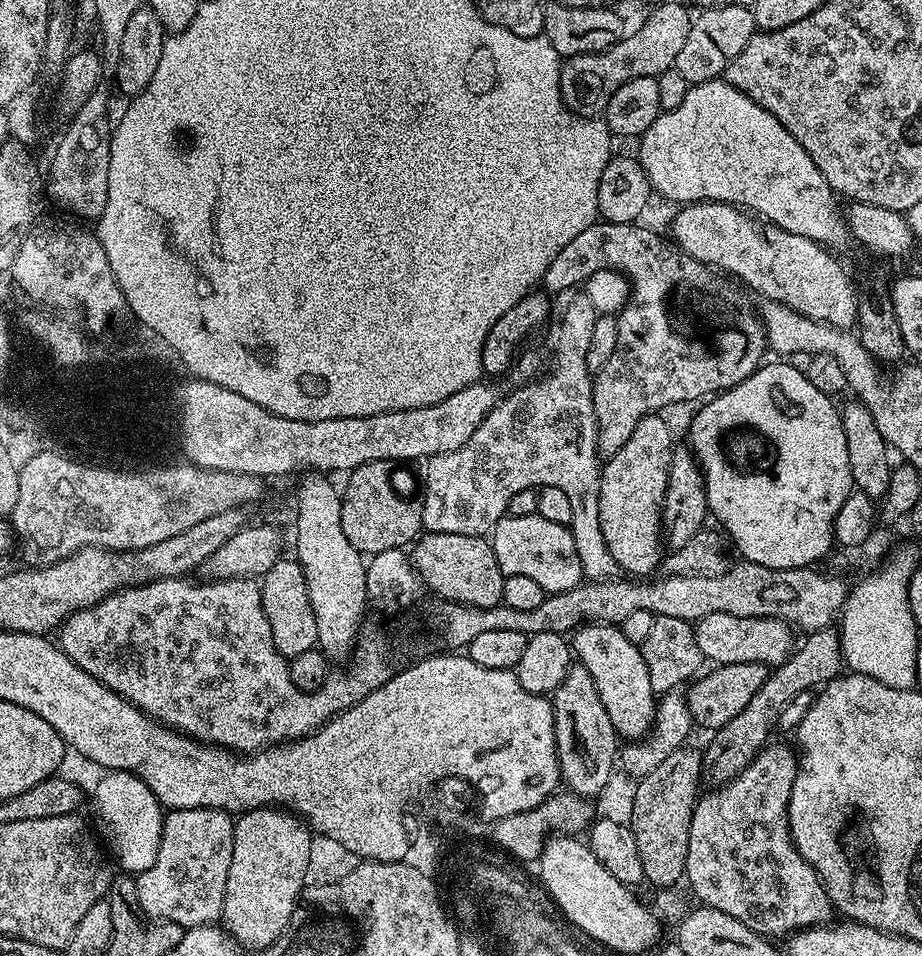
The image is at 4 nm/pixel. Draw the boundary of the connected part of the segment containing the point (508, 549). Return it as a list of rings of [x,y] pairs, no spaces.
[[[538,515],[530,516],[509,516],[500,517],[495,528],[490,533],[490,543],[494,550],[494,558],[498,558],[498,566],[504,577],[522,574],[542,586],[545,594],[553,592],[565,592],[574,586],[578,586],[585,579],[582,570],[582,562],[578,558],[578,550],[574,550],[574,538],[571,527],[559,524],[558,522],[546,522],[546,518]]]

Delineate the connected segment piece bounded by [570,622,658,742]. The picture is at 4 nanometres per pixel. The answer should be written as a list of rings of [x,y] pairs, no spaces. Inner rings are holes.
[[[589,622],[576,629],[570,640],[570,648],[575,659],[582,666],[586,666],[590,678],[594,678],[594,686],[602,698],[602,706],[606,706],[606,714],[610,714],[610,722],[617,737],[628,742],[636,742],[647,737],[652,730],[652,721],[656,719],[658,696],[650,686],[650,673],[646,671],[646,662],[640,653],[640,645],[630,642],[630,638],[626,638],[626,634],[622,634],[615,624]]]

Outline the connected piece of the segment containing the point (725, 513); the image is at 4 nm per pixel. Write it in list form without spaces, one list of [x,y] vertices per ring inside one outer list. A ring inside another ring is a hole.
[[[768,364],[757,368],[750,378],[746,378],[738,386],[729,388],[727,392],[713,395],[707,401],[708,408],[716,412],[700,412],[692,420],[688,432],[692,435],[690,451],[696,457],[700,471],[704,474],[704,485],[706,486],[706,498],[708,499],[709,513],[728,531],[730,539],[736,543],[736,548],[741,552],[743,559],[750,564],[761,564],[771,568],[807,568],[815,565],[815,560],[820,560],[831,548],[834,548],[834,537],[832,527],[838,510],[842,510],[842,502],[852,491],[852,475],[850,474],[850,454],[846,454],[846,434],[842,430],[841,409],[835,408],[833,397],[822,394],[814,382],[808,380],[803,371],[800,372],[792,364]]]

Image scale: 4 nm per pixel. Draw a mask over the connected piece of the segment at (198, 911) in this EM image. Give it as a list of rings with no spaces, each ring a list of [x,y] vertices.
[[[178,808],[165,815],[158,858],[150,870],[135,877],[140,910],[145,916],[181,924],[186,930],[203,924],[215,925],[223,917],[226,878],[234,850],[233,823],[233,817],[219,808]]]

